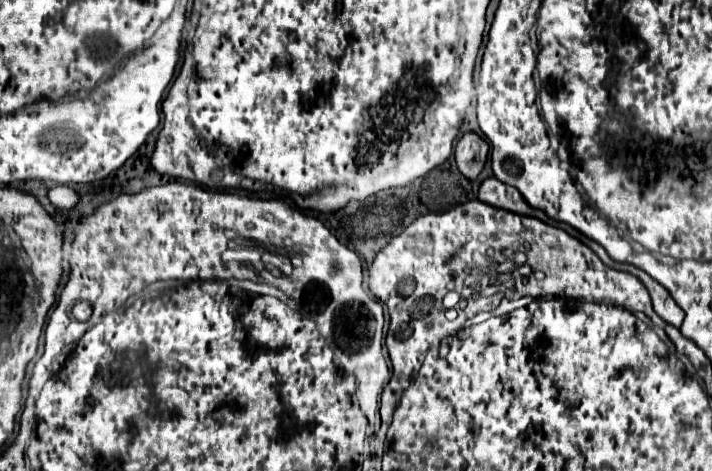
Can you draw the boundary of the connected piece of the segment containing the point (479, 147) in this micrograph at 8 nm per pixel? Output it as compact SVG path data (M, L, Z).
M467 132L457 140L455 160L461 174L469 180L475 180L481 174L487 162L487 154L489 154L489 144L473 132Z

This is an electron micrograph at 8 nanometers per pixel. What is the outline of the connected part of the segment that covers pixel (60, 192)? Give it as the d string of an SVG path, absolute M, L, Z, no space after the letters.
M55 186L55 188L49 190L49 200L51 200L53 206L71 210L79 204L79 194L69 186Z

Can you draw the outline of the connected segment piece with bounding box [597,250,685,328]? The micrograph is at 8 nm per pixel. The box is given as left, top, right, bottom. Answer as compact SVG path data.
M597 250L597 256L599 256L607 266L637 276L637 278L645 284L645 288L649 290L649 296L651 296L651 300L653 300L653 310L655 310L665 322L669 322L669 324L673 324L673 326L677 326L677 328L681 326L685 314L683 314L683 310L675 304L675 300L671 298L671 294L669 294L659 282L653 282L653 278L649 278L649 274L645 274L643 270L639 270L639 268L635 268L635 266L613 262L613 260L605 254L605 250Z

